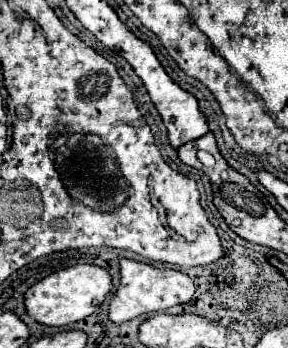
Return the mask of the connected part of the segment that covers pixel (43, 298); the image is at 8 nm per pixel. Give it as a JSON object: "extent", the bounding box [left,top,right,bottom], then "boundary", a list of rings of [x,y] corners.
{"extent":[25,265,111,327],"boundary":[[[73,265],[37,281],[25,293],[25,309],[29,317],[41,325],[63,327],[75,321],[83,321],[95,313],[111,291],[111,275],[97,265]]]}

